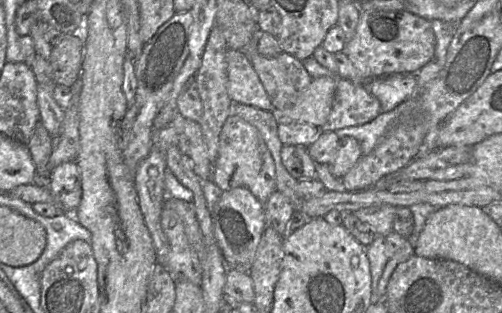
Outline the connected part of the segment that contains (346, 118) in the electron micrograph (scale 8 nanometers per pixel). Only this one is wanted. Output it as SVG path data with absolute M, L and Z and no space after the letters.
M337 78L333 107L323 131L337 131L361 126L373 121L382 113L380 101L363 83Z

